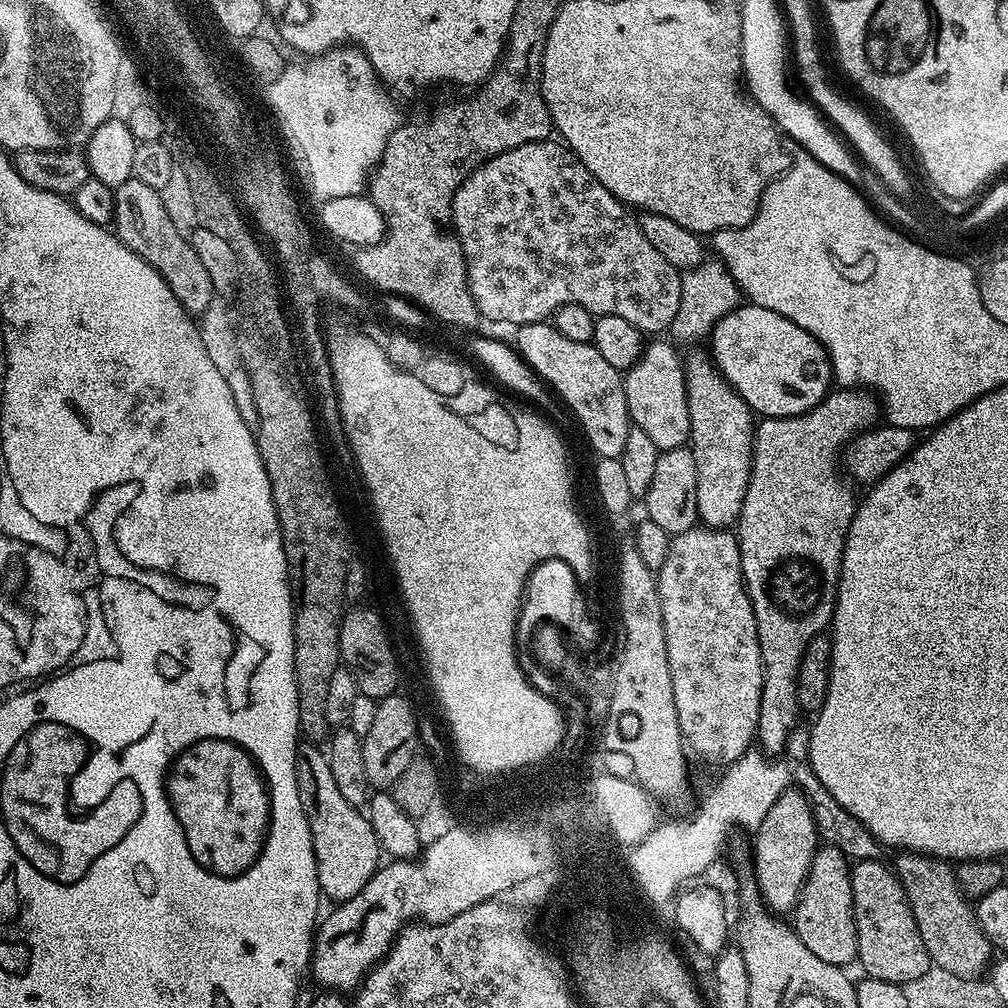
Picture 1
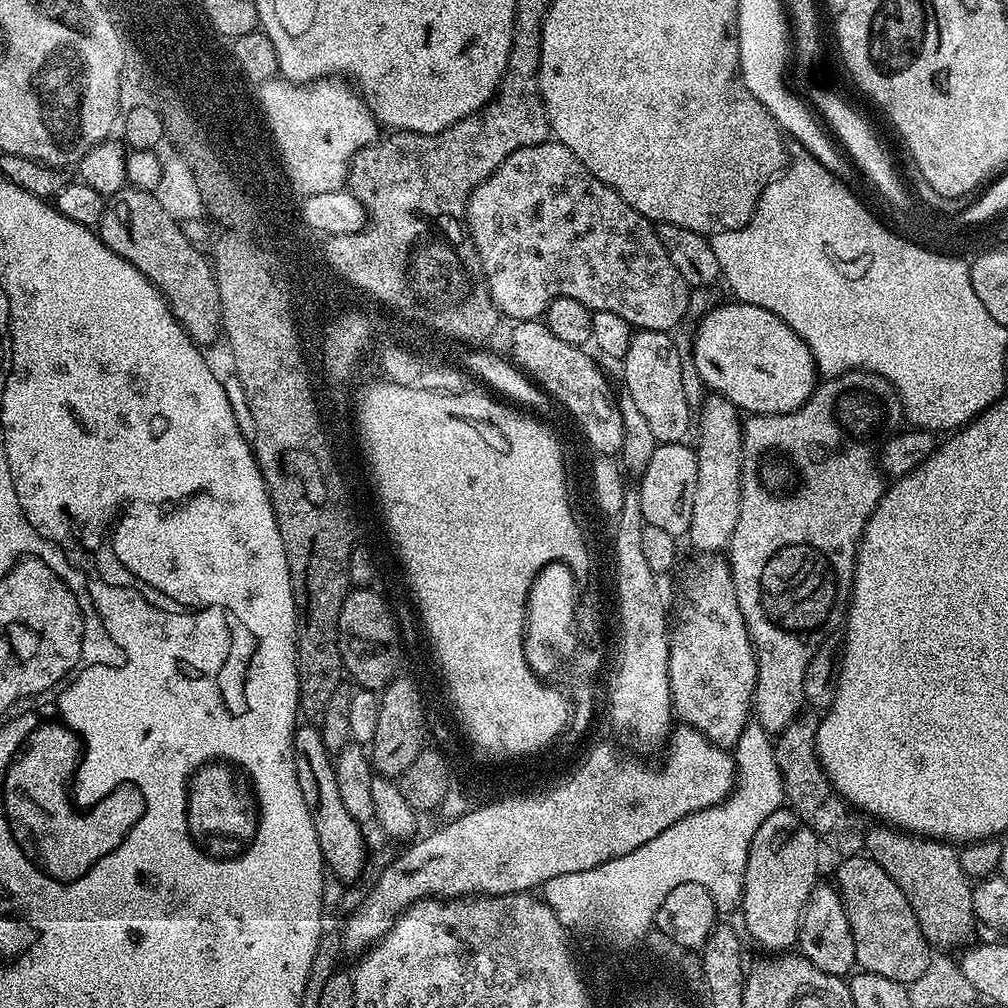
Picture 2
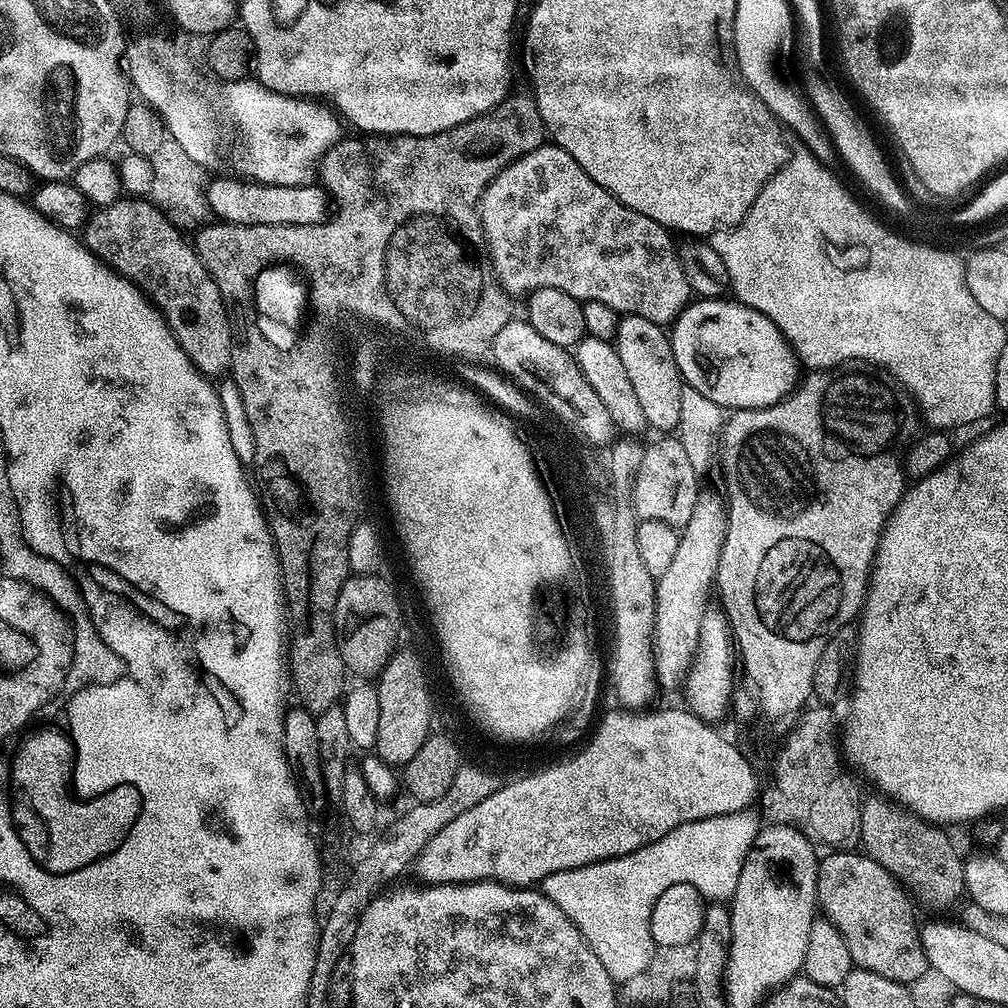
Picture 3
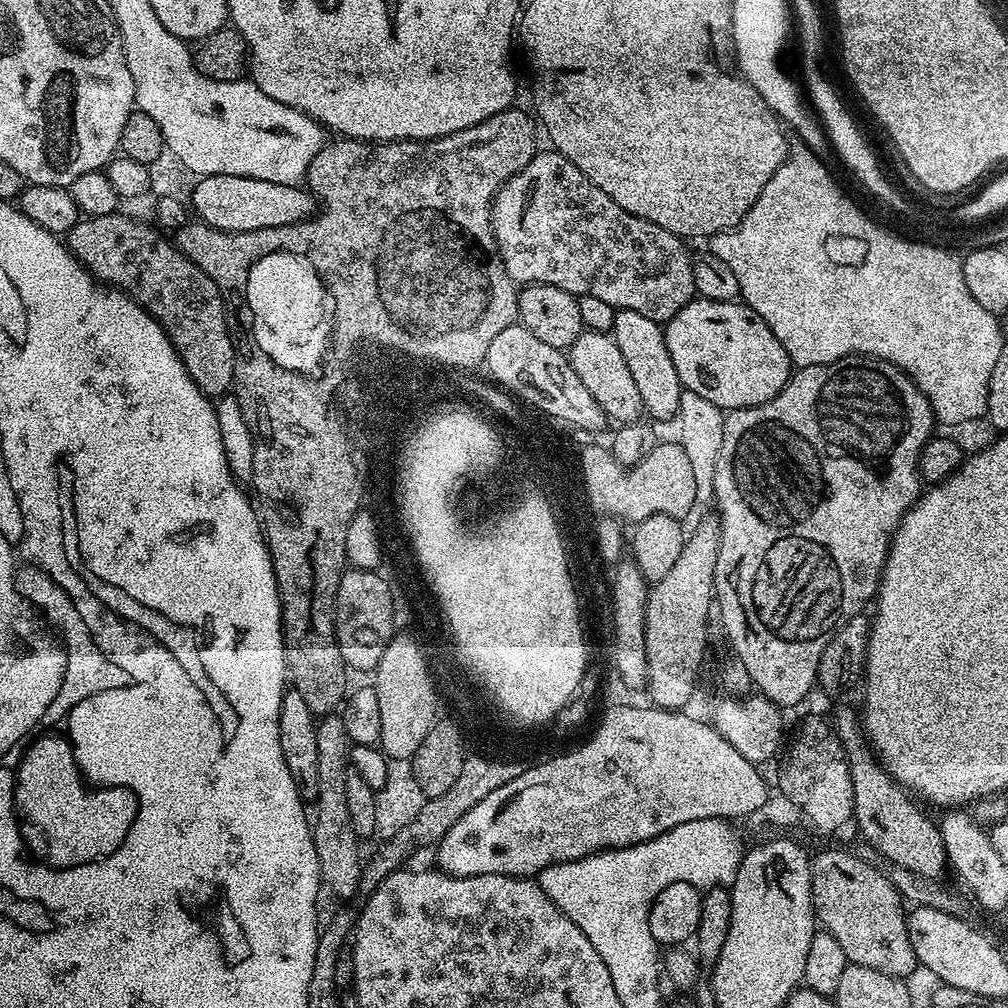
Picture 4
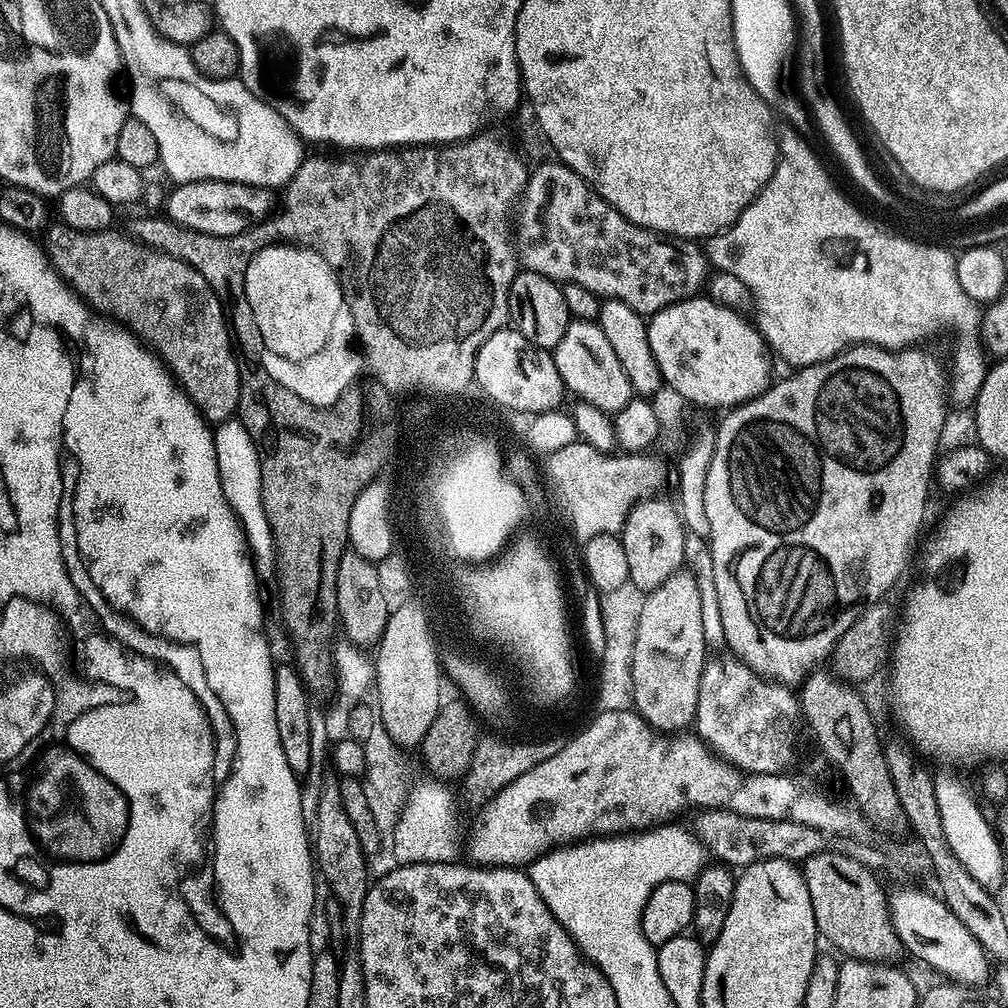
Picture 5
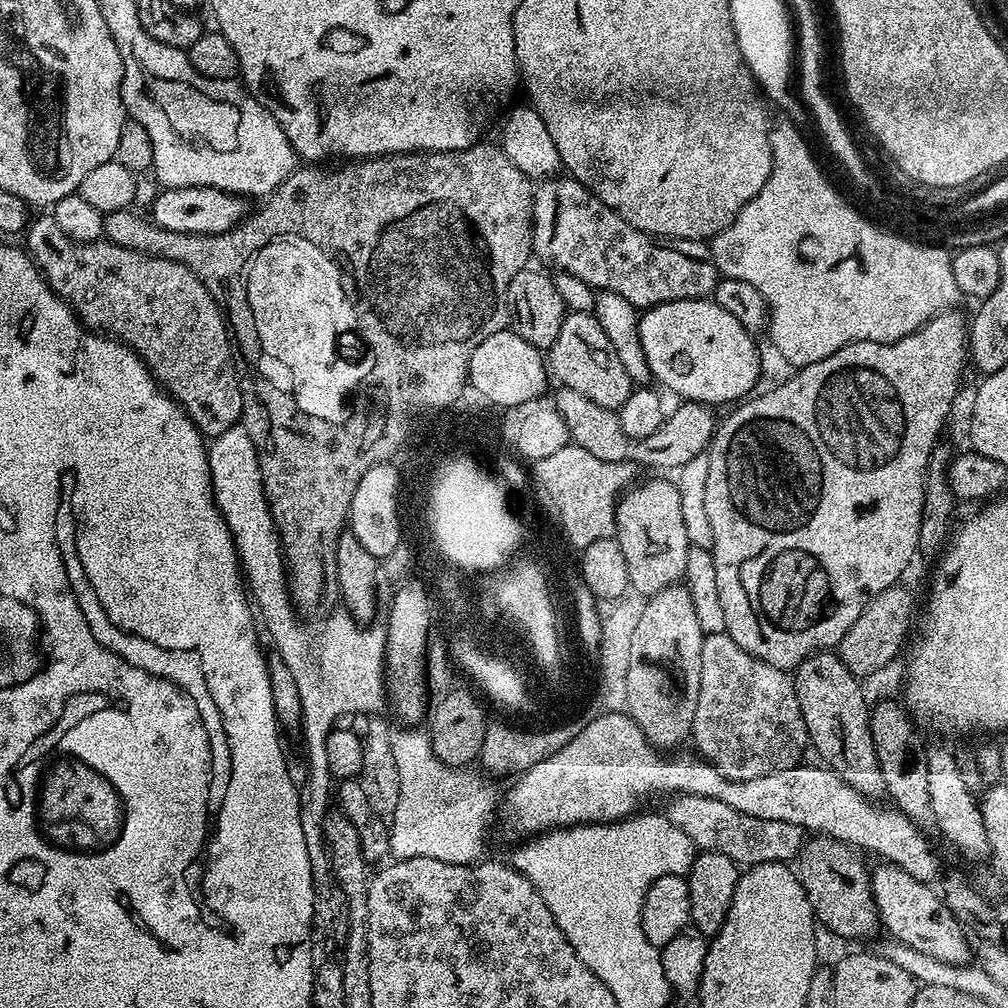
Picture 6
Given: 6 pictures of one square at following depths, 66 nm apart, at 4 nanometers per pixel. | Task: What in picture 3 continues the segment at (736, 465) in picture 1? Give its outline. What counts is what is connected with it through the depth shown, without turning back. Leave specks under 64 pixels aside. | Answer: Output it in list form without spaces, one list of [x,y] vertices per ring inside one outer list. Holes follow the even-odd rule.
[[[708,490],[701,491],[698,502],[694,502],[694,514],[690,514],[690,522],[686,522],[686,526],[679,529],[680,541],[678,542],[678,550],[674,554],[674,559],[670,561],[670,567],[667,568],[666,574],[662,574],[658,577],[656,582],[656,621],[654,622],[654,634],[656,639],[653,640],[652,645],[654,646],[654,658],[656,659],[656,679],[658,681],[659,687],[672,688],[681,683],[687,673],[688,667],[691,664],[691,660],[696,652],[697,638],[700,636],[700,626],[701,619],[704,617],[706,607],[708,602],[708,591],[711,593],[714,588],[714,581],[716,579],[716,571],[718,570],[718,562],[720,561],[720,555],[722,554],[722,546],[726,542],[726,530],[728,529],[728,505],[726,503],[725,497],[720,496],[716,492],[708,492]]]

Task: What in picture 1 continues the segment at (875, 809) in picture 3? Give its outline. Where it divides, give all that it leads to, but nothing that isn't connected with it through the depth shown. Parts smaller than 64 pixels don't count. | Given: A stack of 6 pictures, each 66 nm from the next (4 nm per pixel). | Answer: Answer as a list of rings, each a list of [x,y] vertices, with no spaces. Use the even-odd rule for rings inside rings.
[[[904,850],[897,856],[900,857],[894,863],[894,871],[910,902],[914,922],[918,922],[918,934],[922,934],[922,942],[926,942],[933,965],[950,970],[950,974],[958,974],[958,978],[983,977],[993,963],[994,949],[978,922],[975,907],[956,881],[953,865],[922,852]]]

